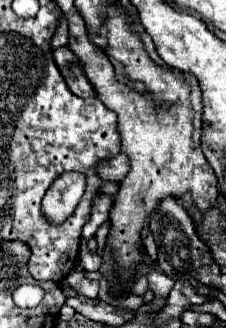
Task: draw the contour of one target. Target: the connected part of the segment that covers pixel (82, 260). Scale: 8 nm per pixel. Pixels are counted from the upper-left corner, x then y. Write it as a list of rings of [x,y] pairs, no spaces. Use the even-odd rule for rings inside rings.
[[[85,241],[81,243],[81,257],[79,257],[79,267],[85,267],[87,271],[99,271],[101,259],[97,253],[89,253],[85,247]]]

